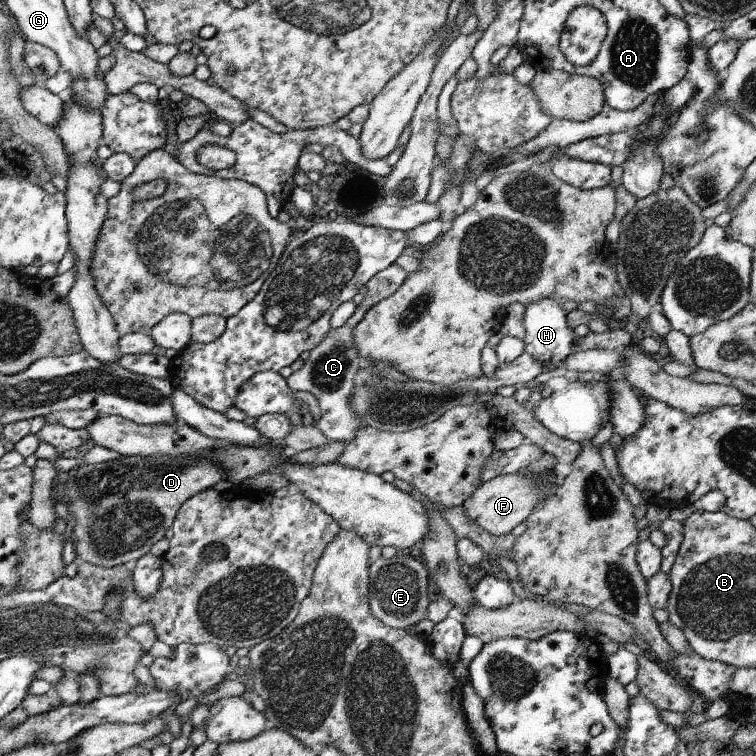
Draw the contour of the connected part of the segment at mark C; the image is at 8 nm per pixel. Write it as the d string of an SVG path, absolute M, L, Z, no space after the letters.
M345 324L337 329L330 328L323 340L309 351L309 358L301 369L286 378L287 386L292 391L302 390L315 397L320 417L313 426L329 441L349 442L359 429L367 429L360 424L360 420L350 409L352 386L359 375L359 368L363 367L365 362L355 352L352 332L353 329Z

